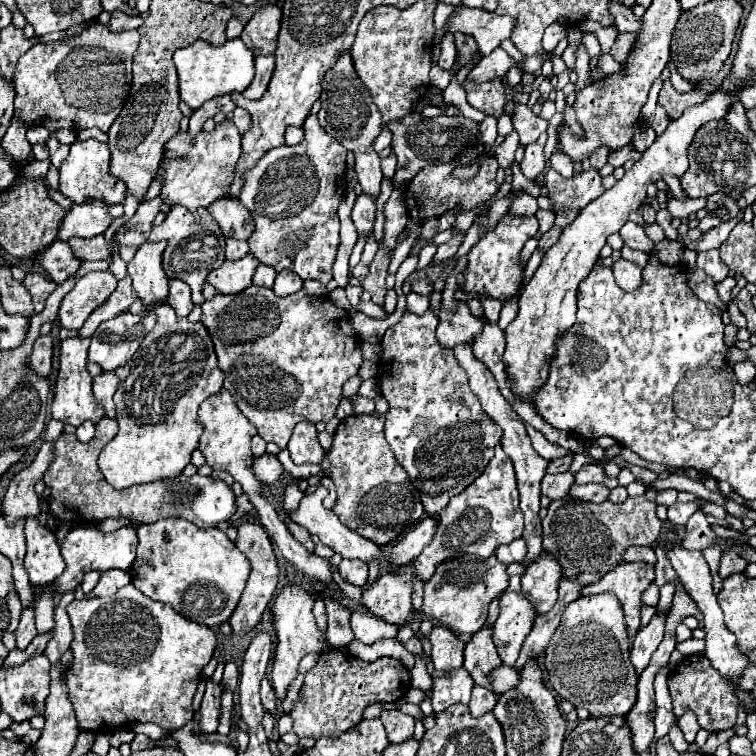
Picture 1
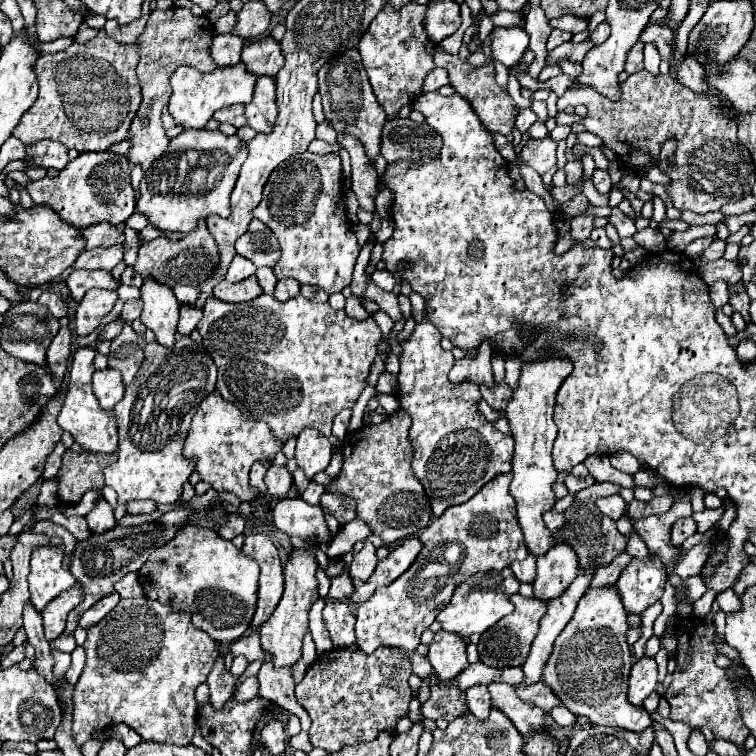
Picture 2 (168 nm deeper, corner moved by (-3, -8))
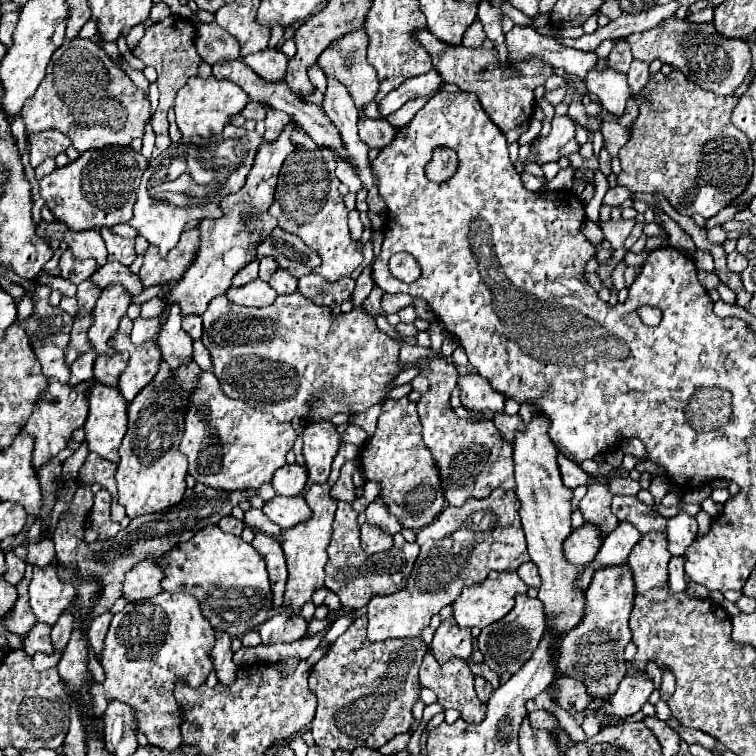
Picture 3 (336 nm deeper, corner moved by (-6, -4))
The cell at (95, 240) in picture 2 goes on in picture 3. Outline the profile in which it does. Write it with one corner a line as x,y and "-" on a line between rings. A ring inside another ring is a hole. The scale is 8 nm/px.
102,228
100,230
106,248
108,248
108,262
120,262
124,266
130,266
136,258
134,252
134,238
122,238
110,232
110,228

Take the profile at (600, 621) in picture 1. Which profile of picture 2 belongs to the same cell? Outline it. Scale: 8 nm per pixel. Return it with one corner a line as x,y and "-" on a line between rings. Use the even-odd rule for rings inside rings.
591,588
583,594
569,624
555,640
551,660
543,668
543,682
555,690
561,704
575,716
585,716
595,726
619,726
641,732
651,726
645,708
627,704
627,676
631,648
627,644
627,612
615,588

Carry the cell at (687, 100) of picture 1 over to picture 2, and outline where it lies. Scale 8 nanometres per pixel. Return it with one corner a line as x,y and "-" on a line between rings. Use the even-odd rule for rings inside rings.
647,70
631,74
625,82
619,84
619,90
621,90
621,98
611,102
605,96
599,96
599,92
595,92
595,88
587,88
583,84
573,82
565,90
565,94
557,100
557,108
565,110
567,106
583,104
589,110
587,118
584,120
584,118
580,118
574,113
569,114
565,111
558,111
555,117
556,123
569,126
574,123
585,124
585,128
596,136
601,136
607,146
619,148
617,156
627,168
643,168
647,164
657,164
657,154
659,154
661,144
665,142
665,138
669,138
669,134
675,136
677,138
677,152
673,154
675,168
669,172
667,170
669,160
665,160
661,164
661,170
667,172
669,178
671,178
671,186
667,188
667,192
669,192
669,196
673,200
673,206
677,210
691,210
691,212
697,212
697,214
707,214
711,210
719,210
723,204
739,202
739,200
743,200
745,196
751,194
751,184
755,182
755,172
751,168
751,154
739,142
737,126
727,116
723,116
719,112
719,108
715,108
709,102
707,96
691,92
689,88
681,86
679,82
675,82
671,76
663,76
663,74
651,76

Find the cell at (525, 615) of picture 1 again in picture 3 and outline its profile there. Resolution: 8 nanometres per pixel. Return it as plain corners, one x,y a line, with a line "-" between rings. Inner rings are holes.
526,594
516,596
516,606
498,622
482,628
478,636
478,650
484,654
484,662
498,674
518,672
526,660
530,660
538,642
542,640
546,630
546,618
542,602
536,598
528,598

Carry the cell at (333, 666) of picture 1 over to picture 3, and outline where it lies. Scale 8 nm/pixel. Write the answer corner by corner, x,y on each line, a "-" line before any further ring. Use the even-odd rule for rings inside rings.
366,616
356,618
331,645
320,662
312,668
312,674
310,674
310,688
318,696
318,712
310,726
316,744
322,748
332,748
332,750
342,748
350,752
358,746
370,746
378,750
396,734
408,732
414,722
412,706
420,700
420,688
422,688
418,680
418,670
428,650
430,648
428,644
422,642
422,638
370,642
366,640

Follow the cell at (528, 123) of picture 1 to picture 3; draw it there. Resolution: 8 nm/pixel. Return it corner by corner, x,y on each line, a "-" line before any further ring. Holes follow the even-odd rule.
604,122
602,134
604,134
604,146
610,152
610,156
616,156
618,150
630,140
630,130
620,126
618,122

